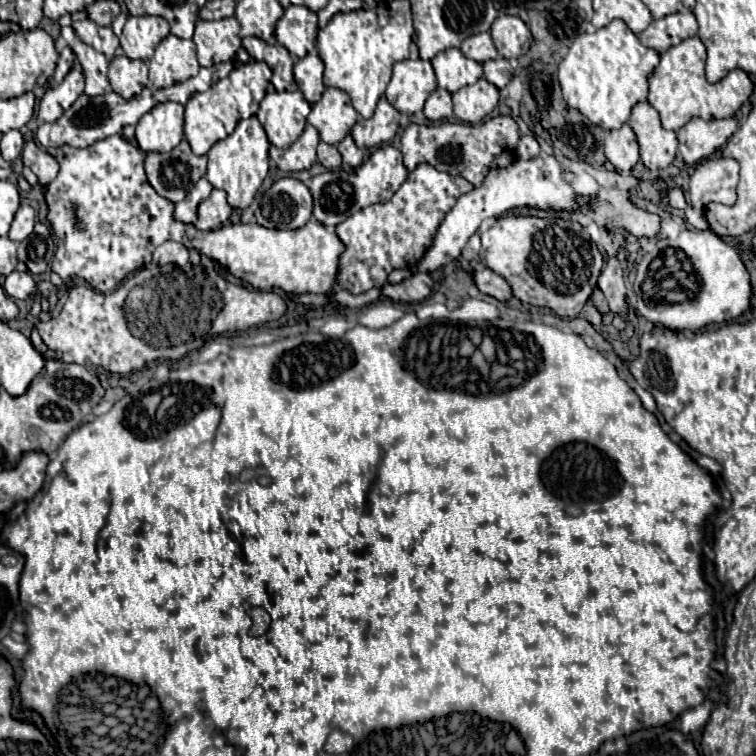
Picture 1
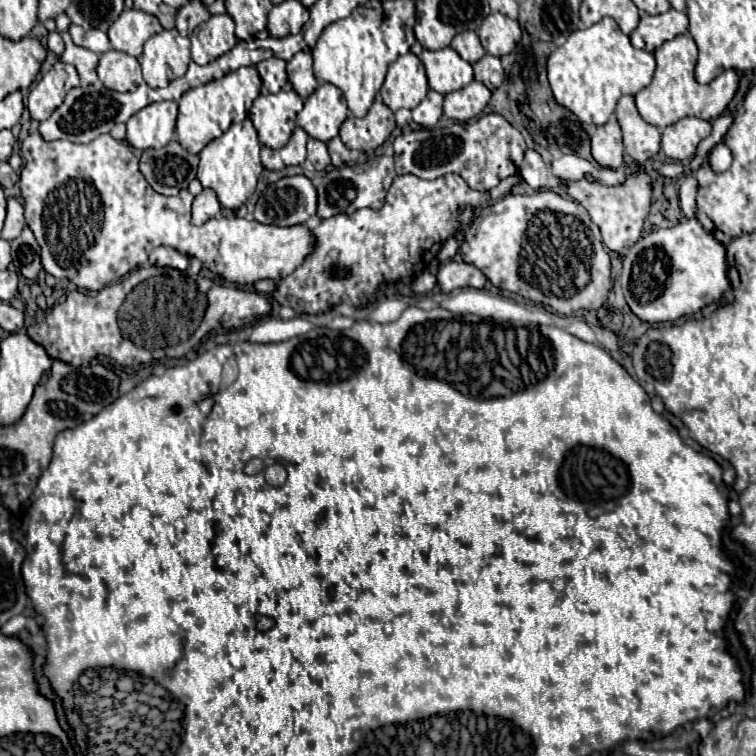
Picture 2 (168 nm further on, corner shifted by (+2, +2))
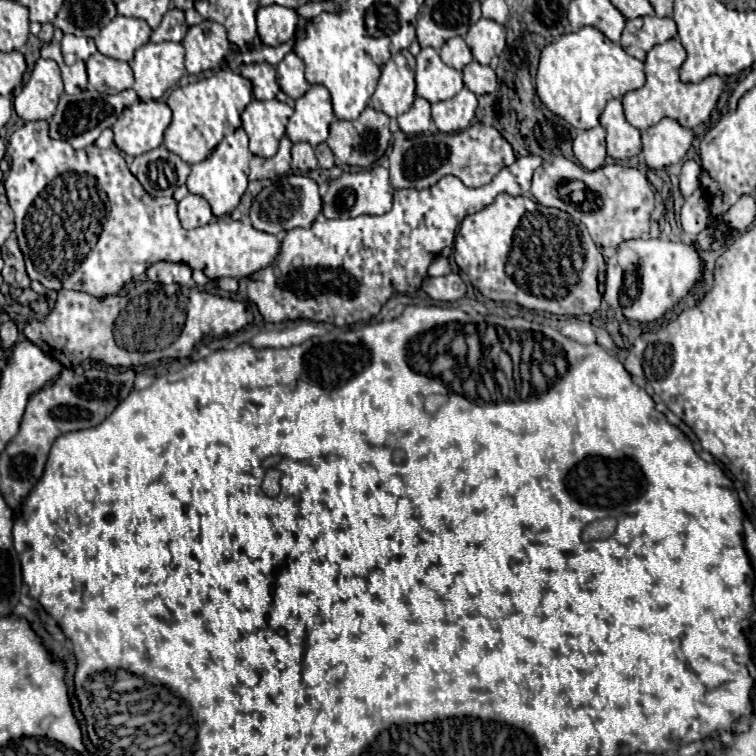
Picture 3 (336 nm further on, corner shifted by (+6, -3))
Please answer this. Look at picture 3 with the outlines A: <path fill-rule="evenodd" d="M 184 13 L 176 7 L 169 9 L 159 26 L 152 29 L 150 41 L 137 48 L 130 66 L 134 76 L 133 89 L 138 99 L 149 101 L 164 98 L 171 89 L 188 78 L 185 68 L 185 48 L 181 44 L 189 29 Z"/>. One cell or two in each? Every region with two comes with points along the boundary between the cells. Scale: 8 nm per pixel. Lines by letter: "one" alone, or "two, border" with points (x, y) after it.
A: two, border (150, 41), (170, 40), (180, 42)

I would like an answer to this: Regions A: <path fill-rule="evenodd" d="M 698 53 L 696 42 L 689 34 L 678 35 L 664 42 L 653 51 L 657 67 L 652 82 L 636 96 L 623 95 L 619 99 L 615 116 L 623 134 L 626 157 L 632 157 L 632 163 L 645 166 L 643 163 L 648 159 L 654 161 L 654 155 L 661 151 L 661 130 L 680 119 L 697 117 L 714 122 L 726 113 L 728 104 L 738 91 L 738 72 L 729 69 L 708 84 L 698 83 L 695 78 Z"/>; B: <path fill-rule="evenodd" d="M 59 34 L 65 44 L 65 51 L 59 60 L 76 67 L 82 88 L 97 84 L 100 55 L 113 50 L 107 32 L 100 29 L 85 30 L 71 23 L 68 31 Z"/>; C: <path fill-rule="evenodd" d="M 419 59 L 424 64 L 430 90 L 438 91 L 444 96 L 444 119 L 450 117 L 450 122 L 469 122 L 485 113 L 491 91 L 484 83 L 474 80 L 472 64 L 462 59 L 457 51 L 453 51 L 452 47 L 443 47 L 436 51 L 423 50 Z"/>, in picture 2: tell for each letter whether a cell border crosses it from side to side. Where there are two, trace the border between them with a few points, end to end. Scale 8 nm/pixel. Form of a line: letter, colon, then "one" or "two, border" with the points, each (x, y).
A: two, border (634, 96), (637, 112), (645, 120), (661, 129)
B: two, border (68, 30), (71, 39), (77, 45), (93, 50), (99, 55)
C: two, border (473, 80), (456, 90), (448, 92), (444, 96)

